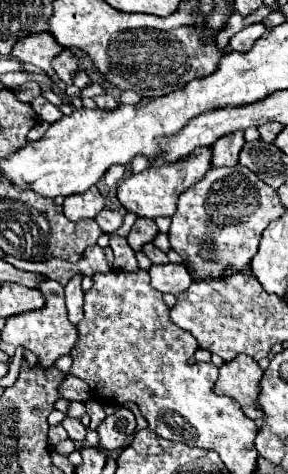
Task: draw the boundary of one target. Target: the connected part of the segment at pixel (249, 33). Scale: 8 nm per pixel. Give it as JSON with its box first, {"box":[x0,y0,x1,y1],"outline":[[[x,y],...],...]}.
{"box":[229,23,271,51],"outline":[[[253,23],[253,25],[241,29],[239,33],[235,33],[229,41],[229,47],[233,51],[249,51],[253,47],[253,43],[267,31],[271,31],[271,29],[265,27],[265,23]]]}

